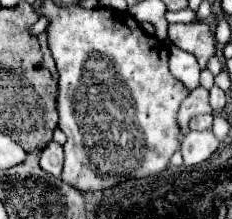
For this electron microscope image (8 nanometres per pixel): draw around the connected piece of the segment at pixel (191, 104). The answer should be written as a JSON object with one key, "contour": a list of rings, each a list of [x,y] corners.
{"contour":[[[197,87],[195,91],[191,91],[189,97],[181,103],[181,109],[177,113],[177,123],[179,123],[179,129],[181,129],[181,137],[189,131],[189,121],[195,115],[209,113],[209,109],[211,109],[211,105],[209,105],[209,91],[203,89],[203,87]]]}

